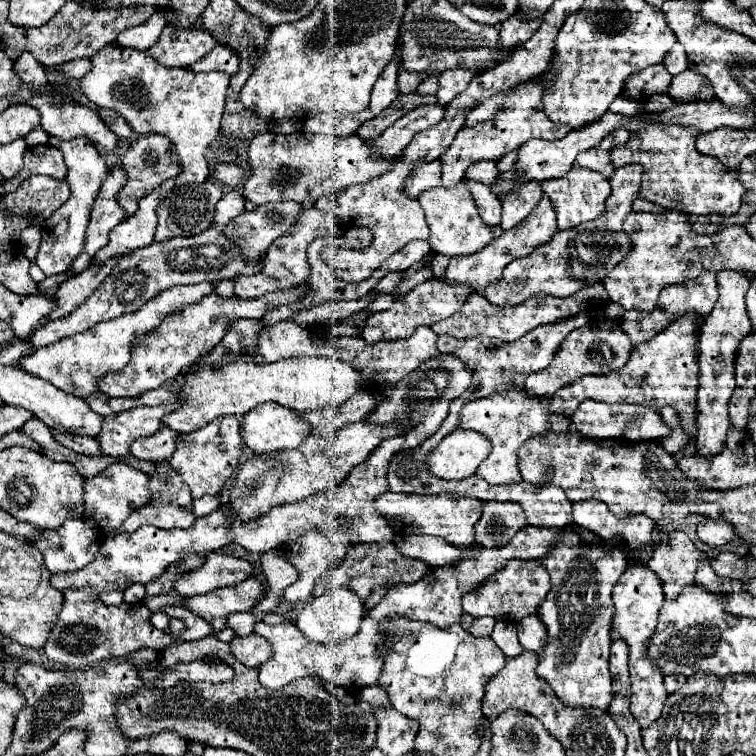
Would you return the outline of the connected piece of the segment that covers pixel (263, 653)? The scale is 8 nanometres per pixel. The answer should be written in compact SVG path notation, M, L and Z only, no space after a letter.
M258 633L246 637L234 635L234 639L230 641L230 651L246 667L260 667L272 657L272 645Z

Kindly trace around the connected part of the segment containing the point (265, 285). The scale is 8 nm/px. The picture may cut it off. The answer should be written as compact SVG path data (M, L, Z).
M316 207L306 209L298 217L298 221L292 225L290 233L276 239L276 243L272 243L272 247L268 249L268 259L260 273L251 276L239 275L234 279L235 296L240 299L257 299L272 291L278 291L278 289L302 285L310 277L310 267L306 261L308 245L318 237L334 237L334 235L340 235L340 221L336 215L330 215Z

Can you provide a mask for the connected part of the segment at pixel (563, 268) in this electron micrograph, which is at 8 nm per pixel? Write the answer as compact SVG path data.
M628 165L616 169L608 179L612 185L612 195L608 197L608 211L594 219L592 223L582 223L572 231L558 231L544 247L536 247L532 255L524 259L514 259L504 267L502 279L488 285L482 297L494 305L518 305L530 297L570 297L576 291L604 281L606 273L624 259L630 251L630 239L622 229L626 215L630 213L630 203L638 197L638 187L642 179L642 169L638 165Z

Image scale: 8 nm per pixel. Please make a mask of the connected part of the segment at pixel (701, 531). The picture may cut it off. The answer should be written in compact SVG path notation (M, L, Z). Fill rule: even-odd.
M710 518L697 525L697 535L703 543L708 543L712 547L714 545L726 545L736 537L732 523L722 521L722 519L716 521L716 519Z

